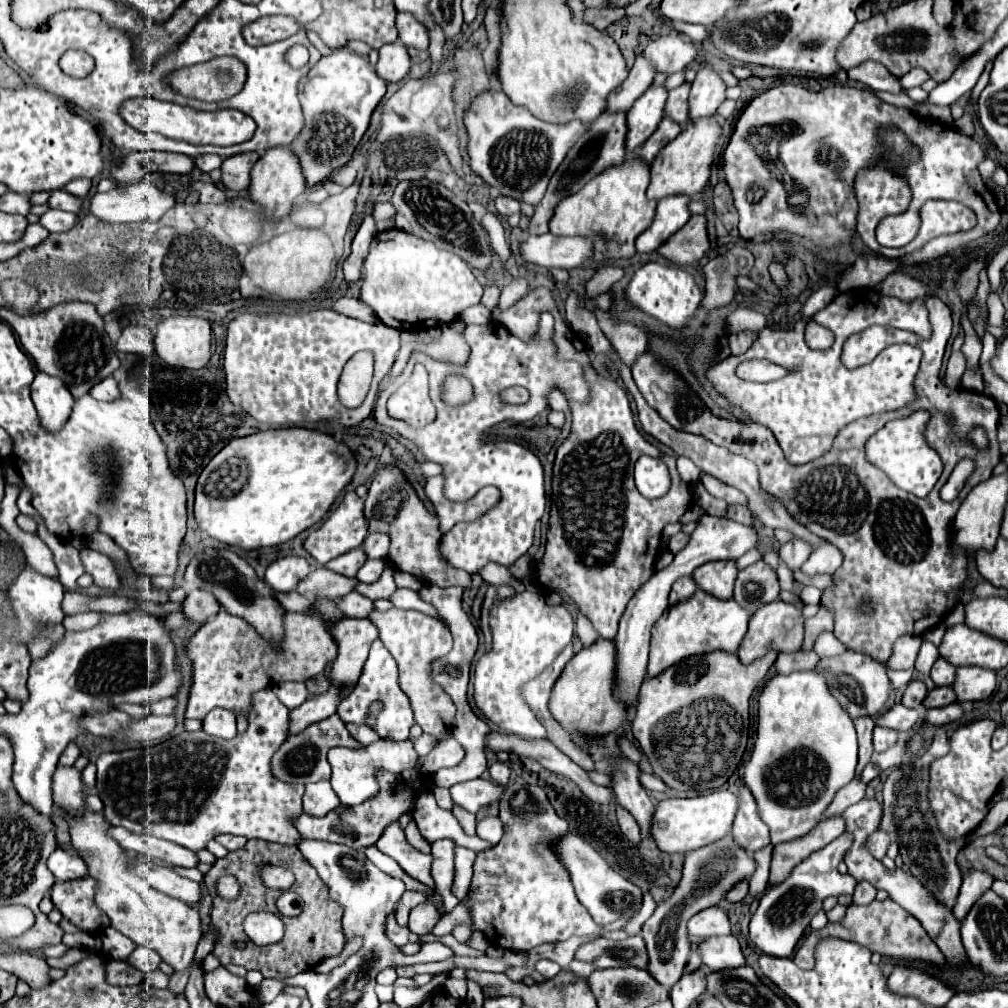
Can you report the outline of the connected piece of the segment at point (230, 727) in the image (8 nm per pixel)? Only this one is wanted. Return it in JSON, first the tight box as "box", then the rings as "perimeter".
{"box":[203,708,237,740],"perimeter":[[[215,708],[203,720],[203,730],[209,736],[231,740],[237,734],[237,730],[235,730],[235,714],[229,712],[229,710],[223,710],[223,708]]]}

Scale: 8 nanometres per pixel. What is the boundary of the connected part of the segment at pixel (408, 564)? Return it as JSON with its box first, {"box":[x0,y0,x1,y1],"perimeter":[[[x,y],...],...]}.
{"box":[365,468,471,588],"perimeter":[[[383,468],[375,476],[373,484],[369,486],[369,492],[365,498],[365,520],[367,520],[369,532],[381,532],[391,538],[387,558],[397,570],[409,572],[425,584],[435,584],[441,588],[447,588],[447,586],[469,588],[471,574],[465,570],[447,566],[447,562],[439,556],[441,532],[439,532],[437,516],[423,506],[423,502],[413,492],[411,484],[401,478],[403,474],[399,470]]]}

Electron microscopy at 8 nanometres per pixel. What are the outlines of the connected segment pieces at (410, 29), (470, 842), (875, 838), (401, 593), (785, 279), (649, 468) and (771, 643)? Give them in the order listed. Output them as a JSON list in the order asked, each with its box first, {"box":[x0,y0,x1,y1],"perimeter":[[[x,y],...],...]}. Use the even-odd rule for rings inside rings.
[{"box":[397,12,429,50],"perimeter":[[[397,12],[397,30],[399,40],[405,46],[413,46],[417,50],[425,50],[429,46],[429,30],[413,14]]]},{"box":[413,792,491,852],"perimeter":[[[431,792],[421,794],[417,798],[415,810],[413,810],[413,820],[417,822],[419,832],[427,842],[451,838],[455,842],[455,846],[465,846],[473,852],[483,852],[483,850],[491,848],[491,844],[481,840],[479,836],[467,836],[463,832],[463,828],[459,826],[459,822],[455,820],[455,816],[449,810],[441,810],[437,806]]]},{"box":[865,830,891,860],"perimeter":[[[875,830],[875,832],[867,838],[865,848],[871,852],[871,856],[873,856],[873,858],[881,860],[881,858],[885,856],[885,852],[887,852],[889,842],[891,842],[891,836],[889,836],[887,832],[883,832],[883,830]]]},{"box":[389,588,437,618],"perimeter":[[[397,588],[397,592],[393,592],[393,596],[391,596],[389,600],[391,600],[391,604],[393,604],[395,608],[403,608],[403,610],[419,610],[419,612],[425,612],[425,614],[437,618],[437,612],[433,610],[433,606],[429,606],[429,604],[423,602],[423,600],[419,600],[419,596],[417,596],[413,590]]]},{"box":[769,264,789,288],"perimeter":[[[771,264],[769,266],[769,274],[771,274],[771,280],[779,286],[779,288],[785,288],[785,286],[789,286],[789,276],[787,276],[787,272],[785,272],[785,268],[781,266],[781,264]]]},{"box":[635,456,671,498],"perimeter":[[[641,456],[635,464],[635,486],[645,498],[661,498],[671,488],[671,476],[665,462]]]},{"box":[737,600,805,664],"perimeter":[[[775,600],[767,606],[761,606],[749,622],[749,630],[739,646],[737,656],[741,658],[743,664],[753,662],[759,656],[765,656],[769,650],[777,650],[777,652],[797,652],[803,644],[803,632],[805,632],[805,618],[801,614],[801,610],[789,602],[783,600]]]}]

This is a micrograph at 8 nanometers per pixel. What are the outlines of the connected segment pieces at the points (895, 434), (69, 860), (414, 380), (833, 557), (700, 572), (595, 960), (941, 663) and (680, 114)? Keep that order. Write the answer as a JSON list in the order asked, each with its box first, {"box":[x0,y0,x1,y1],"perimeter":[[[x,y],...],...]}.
[{"box":[865,410,943,498],"perimeter":[[[919,410],[911,414],[909,418],[899,418],[887,422],[879,432],[875,432],[865,446],[865,456],[867,462],[883,470],[895,486],[899,486],[905,492],[911,492],[919,498],[925,498],[931,488],[937,484],[941,472],[943,472],[943,462],[939,462],[939,454],[927,444],[923,433],[931,415],[925,410]]]},{"box":[47,848,87,880],"perimeter":[[[57,848],[49,860],[47,860],[47,866],[49,870],[53,872],[53,876],[57,880],[75,880],[75,878],[83,878],[87,876],[87,866],[81,858],[75,858],[75,856],[69,856],[65,854],[61,848]]]},{"box":[387,364,435,428],"perimeter":[[[417,364],[409,378],[387,402],[387,410],[391,418],[403,420],[411,428],[423,428],[435,420],[435,406],[429,398],[429,374]]]},{"box":[801,542,843,576],"perimeter":[[[821,542],[811,556],[807,558],[807,562],[801,566],[801,570],[809,576],[815,574],[833,574],[843,562],[843,554],[837,546],[833,546],[831,542]]]},{"box":[693,560,737,598],"perimeter":[[[715,560],[693,570],[697,586],[717,598],[733,598],[733,584],[737,574],[737,560]]]},{"box":[575,936,647,970],"perimeter":[[[631,936],[629,940],[623,940],[623,942],[597,938],[577,948],[575,960],[591,964],[595,970],[605,970],[615,966],[643,968],[647,964],[647,952],[641,936]]]},{"box":[931,658,957,686],"perimeter":[[[939,658],[931,668],[931,680],[935,686],[951,686],[955,680],[955,670],[957,668],[953,668],[945,658]]]},{"box":[665,82,691,126],"perimeter":[[[689,82],[671,90],[669,100],[667,100],[667,108],[665,108],[665,114],[669,118],[673,118],[675,122],[679,122],[681,126],[685,126],[685,122],[689,120],[689,90],[691,90]]]}]

